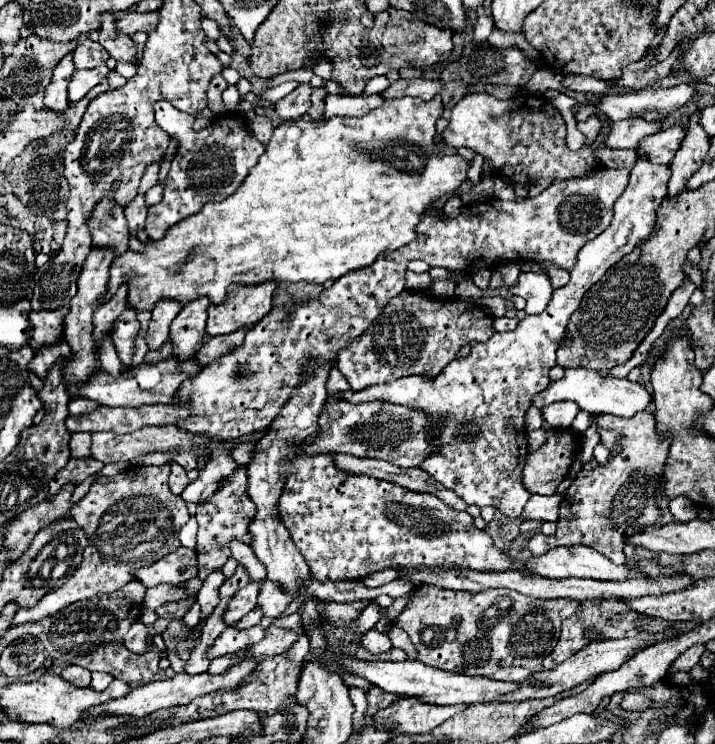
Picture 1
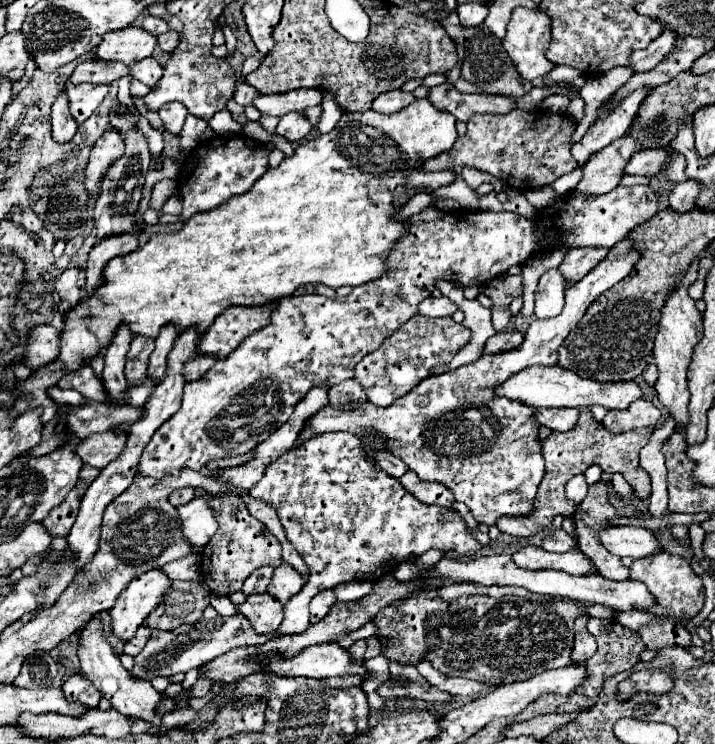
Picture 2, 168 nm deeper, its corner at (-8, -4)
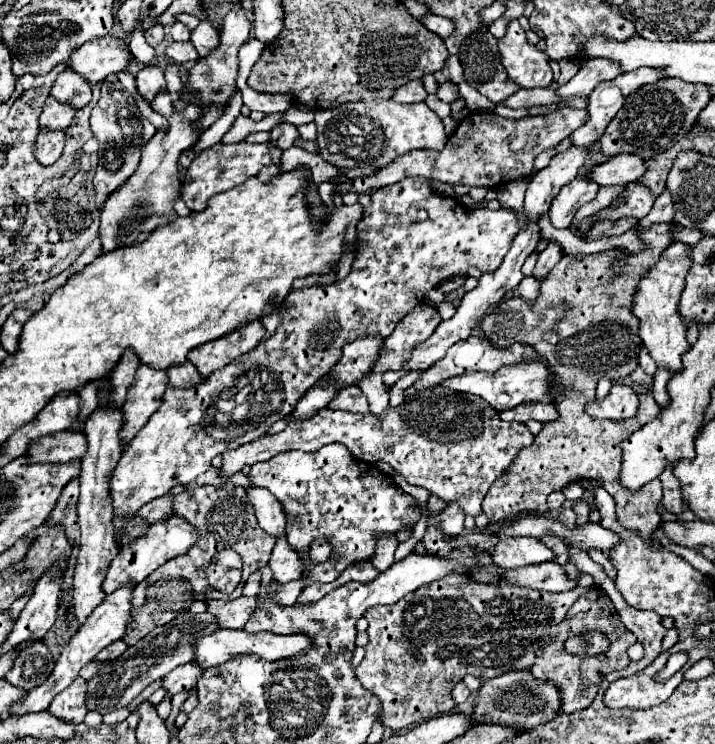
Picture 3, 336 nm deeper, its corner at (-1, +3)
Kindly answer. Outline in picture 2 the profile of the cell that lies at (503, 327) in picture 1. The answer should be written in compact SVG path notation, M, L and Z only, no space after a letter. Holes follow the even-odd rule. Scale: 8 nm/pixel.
M507 330L507 332L497 332L493 338L487 340L483 354L495 354L495 352L509 352L511 348L517 348L523 342L523 334L517 330Z

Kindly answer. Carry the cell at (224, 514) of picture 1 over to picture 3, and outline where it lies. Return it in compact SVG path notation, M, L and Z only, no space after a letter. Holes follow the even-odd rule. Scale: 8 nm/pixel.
M212 485L186 489L184 493L176 495L174 513L196 523L196 527L200 529L200 541L196 541L196 545L192 545L186 555L174 557L172 561L164 563L158 571L154 571L148 577L150 583L154 583L158 579L168 579L168 577L182 577L182 579L192 583L192 591L196 591L196 599L202 599L202 601L224 599L224 597L236 599L236 597L242 595L242 591L234 591L232 595L222 595L220 591L216 591L208 585L206 569L208 569L212 557L218 551L224 551L224 549L236 551L242 557L242 563L244 563L244 581L248 579L250 573L264 569L268 565L268 557L274 549L276 539L270 537L264 529L260 529L260 525L254 517L254 509L252 509L252 505L246 497L244 487L232 487L230 491L226 491L226 487L212 487Z

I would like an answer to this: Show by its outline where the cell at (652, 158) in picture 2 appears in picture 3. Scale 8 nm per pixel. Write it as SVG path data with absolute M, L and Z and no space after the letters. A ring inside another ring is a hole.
M620 153L610 157L606 163L596 165L590 171L590 179L598 185L626 185L638 181L644 175L644 159L630 153Z

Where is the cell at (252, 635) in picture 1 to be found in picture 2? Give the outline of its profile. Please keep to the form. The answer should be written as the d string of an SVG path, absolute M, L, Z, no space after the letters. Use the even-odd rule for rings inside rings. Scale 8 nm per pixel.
M329 432L307 440L297 450L285 452L279 460L265 468L263 478L249 490L253 498L269 502L285 528L287 540L297 548L299 556L307 564L307 584L299 594L285 604L285 618L279 626L279 634L299 634L309 624L307 606L313 596L333 588L337 584L353 580L377 580L381 576L393 574L393 570L409 556L421 556L431 548L441 548L445 552L457 552L457 556L475 556L483 546L467 534L463 518L441 506L427 506L411 496L397 478L379 470L373 460L369 460L361 448L359 438L349 432Z

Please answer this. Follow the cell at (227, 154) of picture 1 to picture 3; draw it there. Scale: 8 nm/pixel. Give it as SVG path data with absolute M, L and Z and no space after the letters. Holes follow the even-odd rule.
M240 141L234 145L226 143L216 143L204 151L200 151L194 161L190 163L186 175L184 175L184 185L182 185L182 201L192 209L192 211L202 211L206 207L206 201L222 191L228 191L240 183L244 183L248 177L258 175L264 165L270 163L268 155L268 145L266 143L248 143Z

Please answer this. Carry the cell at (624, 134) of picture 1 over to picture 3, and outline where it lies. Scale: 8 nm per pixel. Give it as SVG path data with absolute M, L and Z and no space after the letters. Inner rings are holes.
M588 173L582 177L572 179L570 183L566 183L558 197L552 201L552 207L548 211L550 221L554 227L568 227L574 213L588 201L592 201L598 193L600 185L596 185L592 179L588 179Z

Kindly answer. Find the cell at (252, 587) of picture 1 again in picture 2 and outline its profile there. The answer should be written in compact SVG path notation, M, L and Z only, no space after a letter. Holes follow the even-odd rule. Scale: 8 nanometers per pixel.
M233 614L233 616L215 616L213 620L199 620L195 624L185 624L179 626L171 632L165 630L153 630L151 640L145 644L143 652L135 656L135 666L131 668L131 676L135 680L147 680L151 682L157 676L173 676L177 672L189 672L193 668L201 668L205 662L237 648L237 646L261 646L267 640L273 638L263 638L259 636L247 618L243 614Z

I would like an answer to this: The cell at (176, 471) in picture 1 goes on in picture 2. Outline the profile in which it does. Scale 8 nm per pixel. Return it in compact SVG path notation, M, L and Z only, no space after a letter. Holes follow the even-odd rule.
M179 488L179 490L175 490L171 496L169 496L169 500L171 500L171 504L177 508L177 506L183 506L183 504L187 504L187 502L191 502L195 498L195 494L193 494L193 488Z

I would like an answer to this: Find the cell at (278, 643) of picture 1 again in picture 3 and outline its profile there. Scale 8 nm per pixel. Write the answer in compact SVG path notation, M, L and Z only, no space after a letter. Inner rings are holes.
M190 661L186 665L180 665L176 667L172 673L168 673L164 677L164 689L170 693L170 695L176 695L180 691L188 691L190 687L196 685L196 679L200 677L200 673L204 673L204 667L196 665L196 661Z

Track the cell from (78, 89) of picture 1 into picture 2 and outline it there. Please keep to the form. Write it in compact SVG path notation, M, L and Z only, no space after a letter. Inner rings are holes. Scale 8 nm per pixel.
M67 84L65 96L69 100L69 112L77 124L83 124L103 102L107 96L109 86L95 86L95 84Z

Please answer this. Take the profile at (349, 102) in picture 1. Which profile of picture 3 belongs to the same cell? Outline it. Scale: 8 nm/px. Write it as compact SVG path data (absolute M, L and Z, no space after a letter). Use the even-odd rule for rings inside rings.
M418 79L418 81L410 81L410 83L402 85L402 87L398 87L398 89L394 91L392 99L398 101L398 103L418 103L418 101L424 101L426 95L428 95L428 93L424 91L422 81Z

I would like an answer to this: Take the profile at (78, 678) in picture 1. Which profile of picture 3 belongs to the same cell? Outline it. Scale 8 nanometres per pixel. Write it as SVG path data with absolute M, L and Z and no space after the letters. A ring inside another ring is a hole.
M76 677L74 683L64 689L62 693L58 693L50 707L50 713L54 713L56 717L62 717L66 721L72 723L82 723L84 715L88 713L88 703L86 703L86 681L82 677Z

